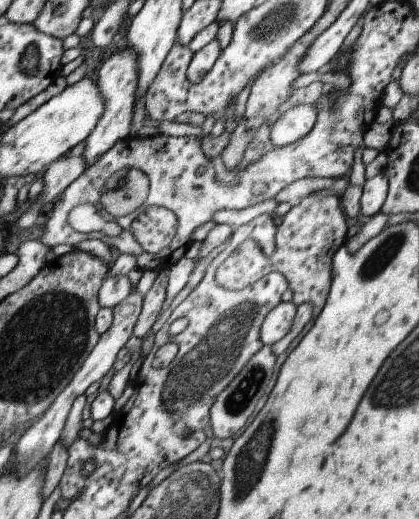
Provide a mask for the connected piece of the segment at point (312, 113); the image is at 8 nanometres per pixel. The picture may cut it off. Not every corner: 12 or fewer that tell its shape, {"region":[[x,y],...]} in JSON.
{"region":[[314,105],[286,107],[268,138],[283,147],[306,136],[316,120]]}

